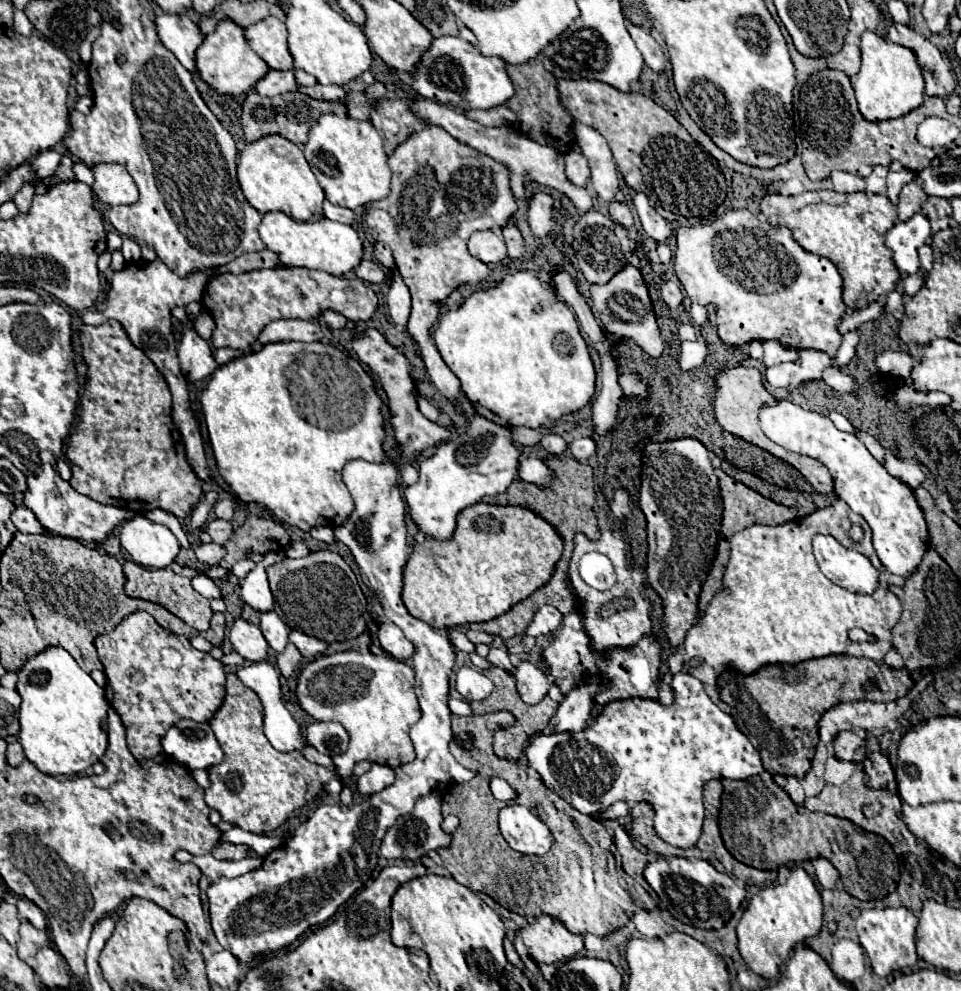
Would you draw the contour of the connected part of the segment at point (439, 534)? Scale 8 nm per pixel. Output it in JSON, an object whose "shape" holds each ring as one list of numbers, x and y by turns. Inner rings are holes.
{"shape":[[476,414,470,424,466,426,466,432,456,436,454,440,442,442,436,450,436,454,420,464,420,480,414,486,408,486,404,490,408,510,412,514,414,524,420,528,422,534,434,536,440,540,448,540,456,528,456,516,460,510,480,502,482,496,494,496,508,490,508,486,518,478,518,464,522,458,522,450,516,448,512,440,512,432,496,422,488,422,488,418]]}

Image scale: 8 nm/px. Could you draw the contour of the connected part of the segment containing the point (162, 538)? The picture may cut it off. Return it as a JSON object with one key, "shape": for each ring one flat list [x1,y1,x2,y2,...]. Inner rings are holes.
{"shape":[[142,514,126,520,120,526,118,538,132,560,146,568,170,566,180,550,176,536,166,526,152,522]]}

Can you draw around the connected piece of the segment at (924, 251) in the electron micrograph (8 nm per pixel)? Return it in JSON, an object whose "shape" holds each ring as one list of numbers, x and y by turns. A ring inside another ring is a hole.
{"shape":[[920,246,918,256,920,256,920,270,928,272,932,268,932,248,930,246]]}

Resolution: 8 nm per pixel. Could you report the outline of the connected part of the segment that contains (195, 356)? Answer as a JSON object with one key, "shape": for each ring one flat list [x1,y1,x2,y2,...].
{"shape":[[192,320,186,322,186,328,188,330,178,348,180,368,188,382,198,382,198,380,204,380,206,376,210,376,218,368,218,364,212,356,210,344,206,340,202,340,196,334,196,330,192,328]]}

